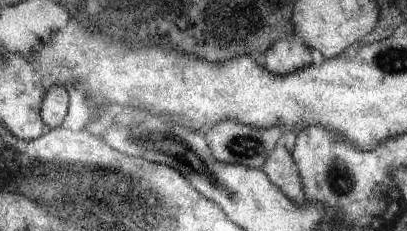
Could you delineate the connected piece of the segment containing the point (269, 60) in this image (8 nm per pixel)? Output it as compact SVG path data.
M292 34L291 38L277 40L271 46L271 50L267 50L261 66L267 66L271 74L285 75L309 66L311 64L309 51L309 48L303 46L299 38Z

